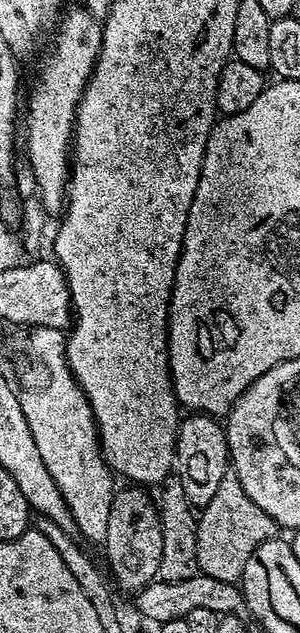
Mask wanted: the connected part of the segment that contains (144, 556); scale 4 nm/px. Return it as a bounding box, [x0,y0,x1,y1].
[102,486,162,590]

